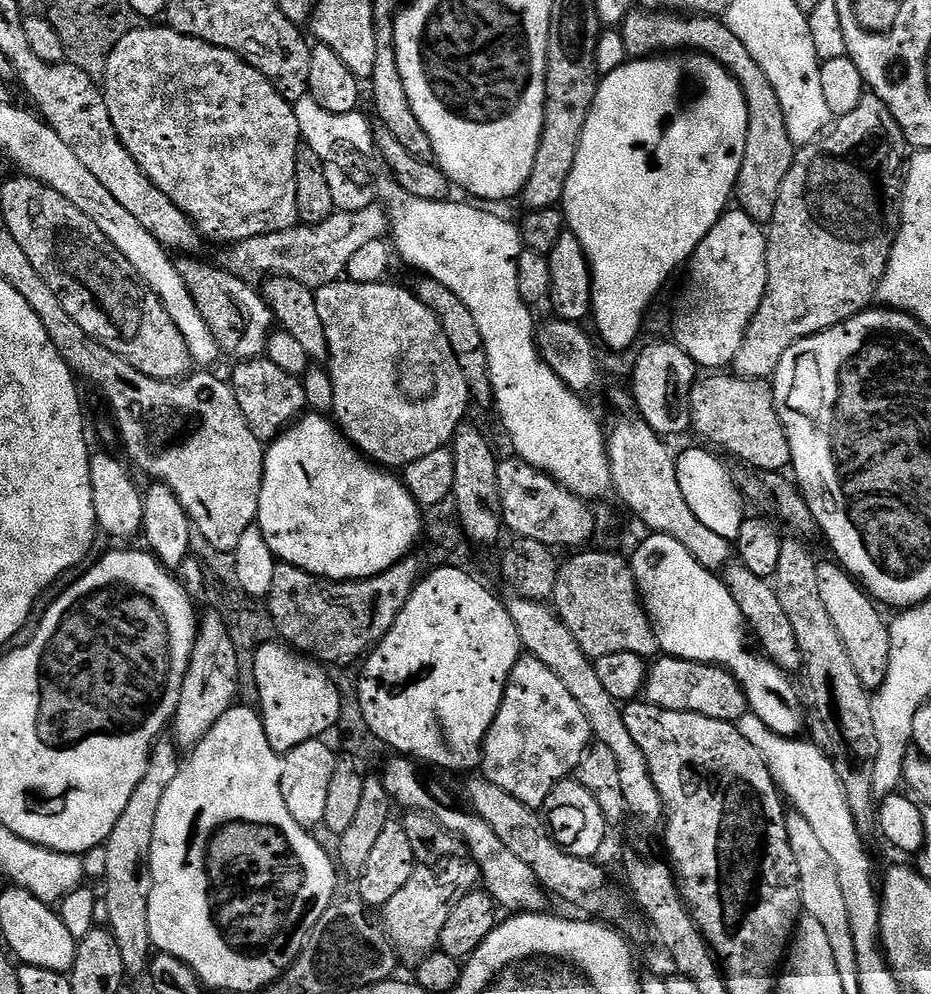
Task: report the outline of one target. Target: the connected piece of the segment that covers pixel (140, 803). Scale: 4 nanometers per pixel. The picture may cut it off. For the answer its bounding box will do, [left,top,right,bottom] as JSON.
[102,747,178,978]

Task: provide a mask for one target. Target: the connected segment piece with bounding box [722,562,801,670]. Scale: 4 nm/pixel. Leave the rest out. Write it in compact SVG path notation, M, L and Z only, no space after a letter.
M732 562L723 569L722 579L728 587L729 598L733 600L741 619L744 620L751 639L756 640L759 651L767 659L771 660L777 668L789 670L801 663L800 651L797 642L793 638L794 628L790 626L790 620L786 618L785 611L778 602L773 585L765 577L752 573L741 562Z

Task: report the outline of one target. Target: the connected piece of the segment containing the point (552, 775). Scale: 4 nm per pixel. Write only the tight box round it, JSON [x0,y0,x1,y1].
[480,679,586,810]

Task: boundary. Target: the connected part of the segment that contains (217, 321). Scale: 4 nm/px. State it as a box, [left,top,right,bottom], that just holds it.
[178,262,274,362]

